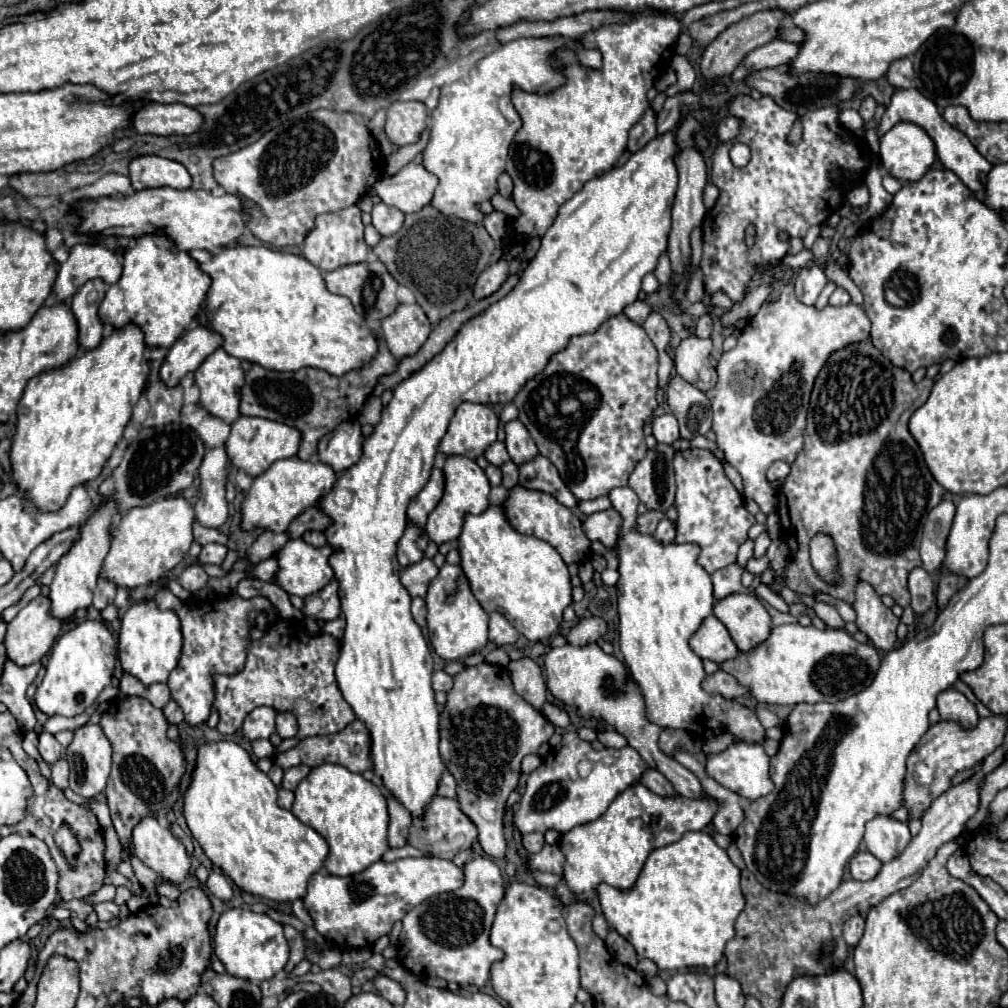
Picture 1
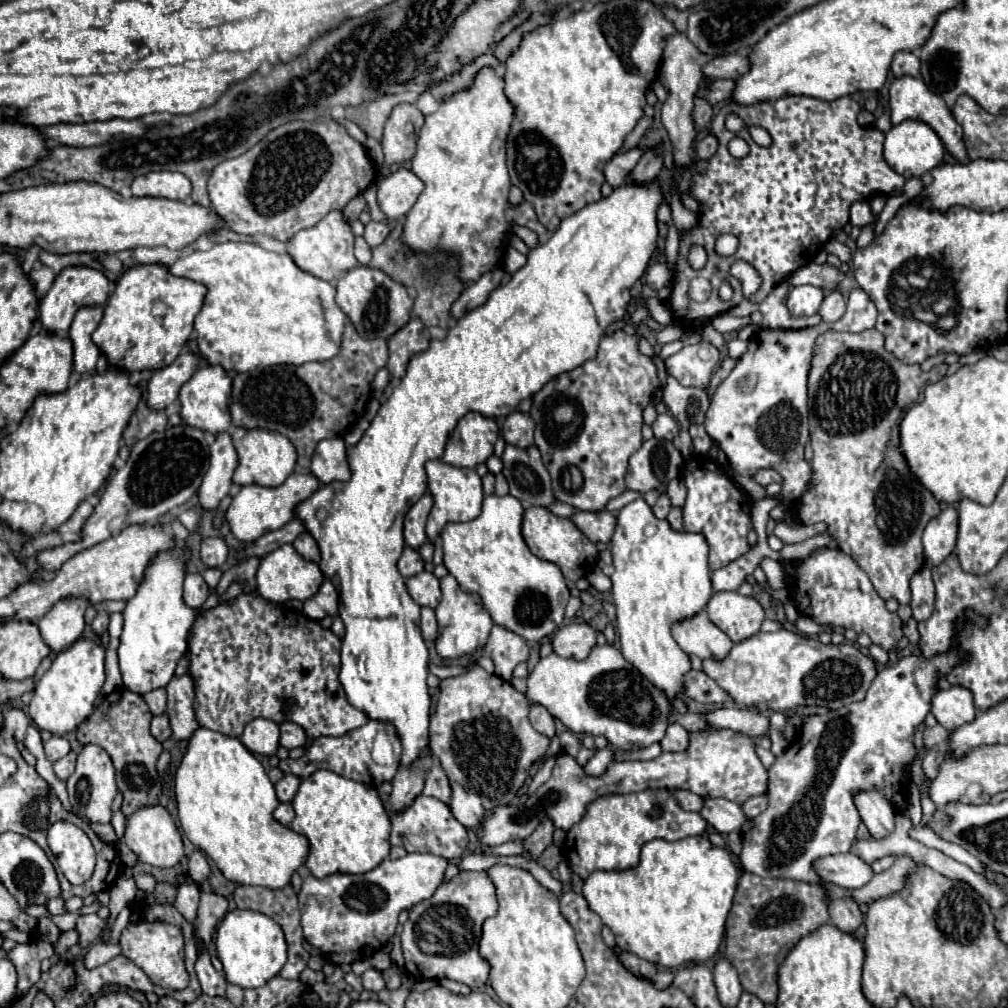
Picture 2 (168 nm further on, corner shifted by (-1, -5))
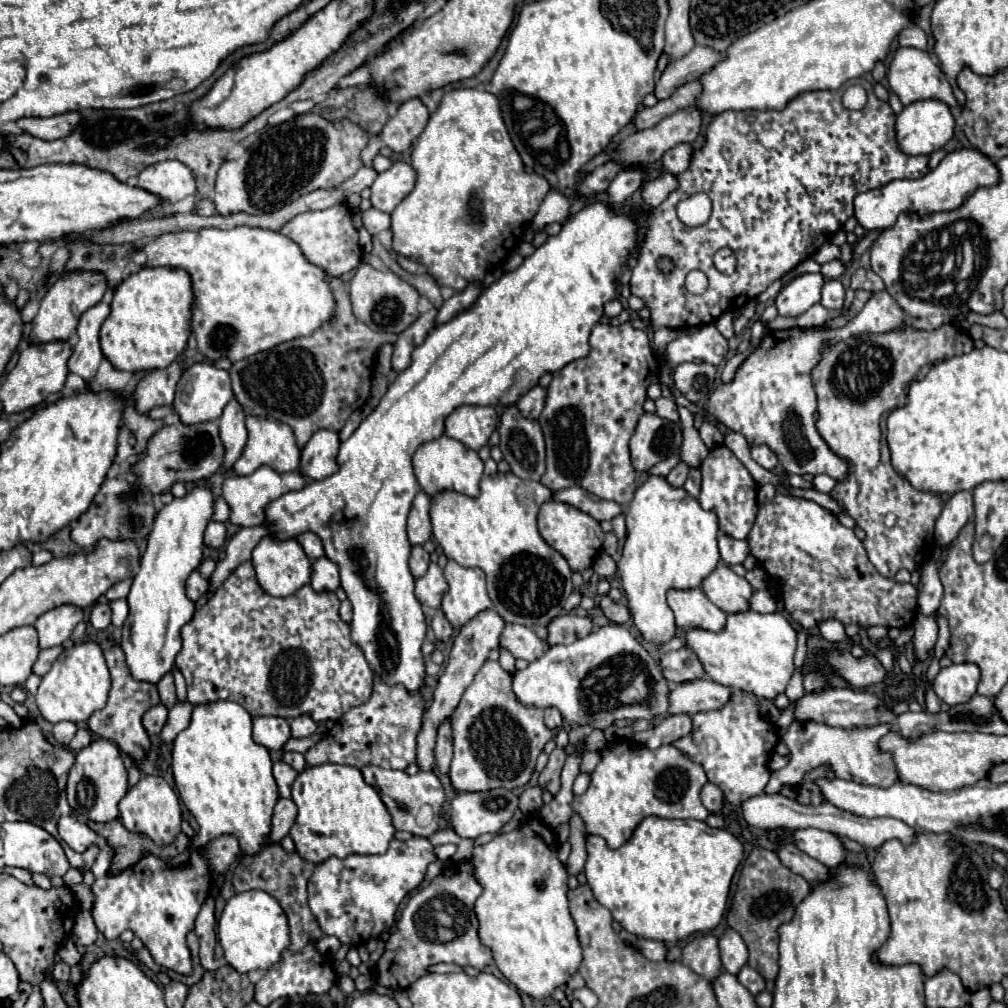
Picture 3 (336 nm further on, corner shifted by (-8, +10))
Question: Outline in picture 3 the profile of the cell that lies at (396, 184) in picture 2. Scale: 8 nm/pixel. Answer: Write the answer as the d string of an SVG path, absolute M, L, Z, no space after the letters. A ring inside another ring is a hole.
M395 162L371 184L371 206L389 214L413 190L413 186L415 170L405 162Z

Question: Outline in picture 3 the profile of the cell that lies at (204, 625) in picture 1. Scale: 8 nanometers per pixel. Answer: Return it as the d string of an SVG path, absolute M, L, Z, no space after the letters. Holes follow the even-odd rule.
M185 702L185 704L175 704L175 706L169 710L169 718L167 718L167 722L165 722L165 726L163 726L161 734L159 734L159 738L161 738L163 744L173 742L175 736L189 726L191 710L193 710L193 706L191 706L189 702Z

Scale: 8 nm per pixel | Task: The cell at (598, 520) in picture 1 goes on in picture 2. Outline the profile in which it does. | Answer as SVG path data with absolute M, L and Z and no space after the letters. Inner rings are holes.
M578 511L572 515L572 521L594 543L598 543L598 541L608 543L612 539L612 533L616 527L616 517L614 517L614 513L608 513L608 511L598 511L598 513Z

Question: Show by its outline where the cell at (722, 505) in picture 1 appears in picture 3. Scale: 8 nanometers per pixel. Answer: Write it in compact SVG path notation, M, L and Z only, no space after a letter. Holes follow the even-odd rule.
M717 446L709 452L709 456L701 464L701 474L703 474L703 484L701 484L699 504L703 506L703 510L711 510L717 514L721 532L745 540L757 516L757 482L743 466L743 462L727 446Z

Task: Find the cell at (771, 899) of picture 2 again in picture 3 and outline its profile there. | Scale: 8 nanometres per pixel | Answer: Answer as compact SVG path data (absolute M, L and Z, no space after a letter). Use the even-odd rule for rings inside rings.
M753 848L751 854L745 858L743 868L739 872L737 888L733 894L733 902L727 914L727 924L743 936L749 948L749 966L755 968L765 980L775 980L777 970L779 970L777 928L793 918L795 906L809 892L811 892L811 884L803 876L785 868L773 850Z

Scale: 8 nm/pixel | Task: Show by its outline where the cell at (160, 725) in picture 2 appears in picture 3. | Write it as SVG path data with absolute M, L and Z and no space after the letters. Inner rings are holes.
M157 704L153 708L149 708L143 716L143 728L147 730L147 734L159 734L161 728L165 726L167 720L167 708L163 704Z

